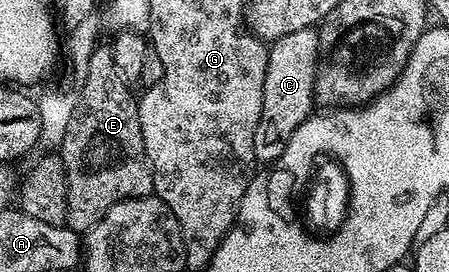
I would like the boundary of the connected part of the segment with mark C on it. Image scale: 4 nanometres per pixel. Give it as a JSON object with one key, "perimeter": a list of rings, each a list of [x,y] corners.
{"perimeter":[[[306,27],[297,29],[285,37],[274,40],[267,53],[265,85],[261,101],[261,117],[257,121],[257,133],[253,133],[253,149],[260,164],[277,162],[285,153],[285,147],[297,128],[313,114],[316,106],[315,74],[319,72],[321,42],[318,30]]]}

